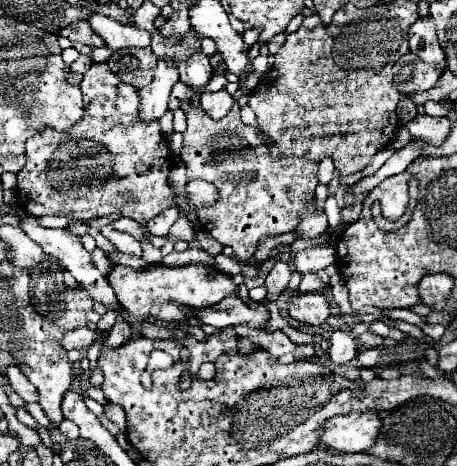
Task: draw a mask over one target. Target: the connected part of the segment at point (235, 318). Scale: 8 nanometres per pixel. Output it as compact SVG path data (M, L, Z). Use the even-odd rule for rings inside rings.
M233 290L229 296L225 296L225 300L221 300L215 306L195 310L193 316L201 324L211 324L215 328L227 328L227 326L237 326L237 324L249 326L249 328L267 328L267 320L269 320L267 308L261 306L257 310L251 310L241 300L237 290Z

